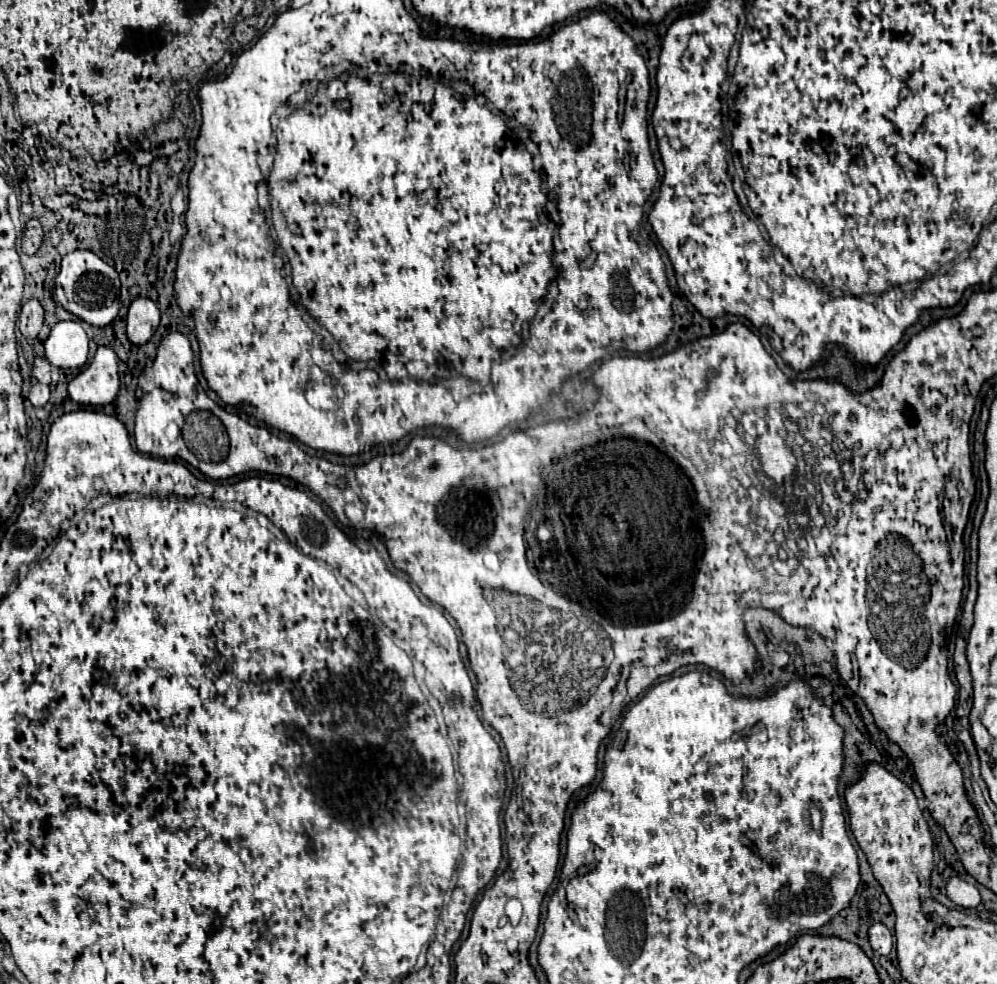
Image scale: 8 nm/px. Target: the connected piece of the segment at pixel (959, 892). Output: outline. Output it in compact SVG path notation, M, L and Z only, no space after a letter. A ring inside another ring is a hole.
M951 878L947 882L947 896L963 908L975 908L981 902L979 890L975 886L963 882L961 878Z

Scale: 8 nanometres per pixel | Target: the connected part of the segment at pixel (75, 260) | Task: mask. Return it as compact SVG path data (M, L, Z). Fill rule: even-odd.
M75 250L61 262L61 270L55 278L55 298L67 312L77 316L79 320L85 320L93 326L107 326L117 318L121 308L119 276L115 268L111 268L91 250Z

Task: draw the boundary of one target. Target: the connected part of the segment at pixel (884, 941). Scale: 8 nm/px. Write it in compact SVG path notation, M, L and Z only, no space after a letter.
M877 922L877 924L873 924L869 928L869 940L871 940L873 950L879 952L879 954L883 954L883 956L887 956L891 952L891 948L893 948L891 930L885 924L881 924L881 922Z

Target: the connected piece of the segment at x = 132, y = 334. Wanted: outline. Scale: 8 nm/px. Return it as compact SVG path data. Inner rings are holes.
M137 298L129 306L127 314L127 336L131 344L145 344L159 326L161 312L149 298Z

